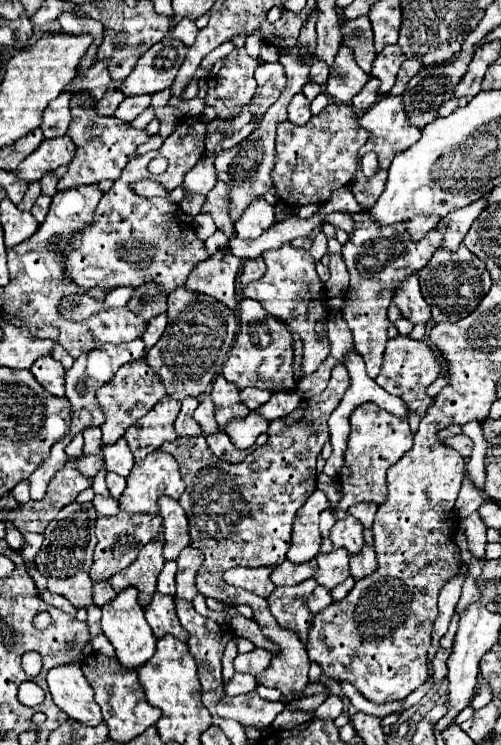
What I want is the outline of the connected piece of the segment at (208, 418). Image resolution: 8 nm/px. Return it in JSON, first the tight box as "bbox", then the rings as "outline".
{"bbox":[194,395,218,435],"outline":[[[208,395],[200,401],[198,409],[194,411],[194,419],[204,429],[204,435],[210,435],[212,431],[218,431],[218,423],[214,421],[214,405],[212,405],[212,399]]]}

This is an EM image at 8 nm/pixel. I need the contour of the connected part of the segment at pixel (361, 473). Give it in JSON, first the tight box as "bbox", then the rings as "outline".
{"bbox":[334,403,412,519],"outline":[[[362,403],[350,415],[350,437],[344,455],[344,467],[338,473],[338,483],[342,487],[342,501],[334,509],[336,519],[346,515],[346,509],[360,501],[372,501],[382,505],[386,501],[386,471],[412,447],[412,433],[408,421],[398,419],[374,403]]]}

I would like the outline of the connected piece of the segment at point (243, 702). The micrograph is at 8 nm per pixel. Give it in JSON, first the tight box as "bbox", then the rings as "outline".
{"bbox":[218,691,285,729],"outline":[[[256,691],[242,697],[224,695],[218,701],[218,715],[222,719],[234,719],[242,727],[256,727],[256,729],[266,729],[284,708],[285,704],[281,701],[264,701],[262,697],[258,697]]]}

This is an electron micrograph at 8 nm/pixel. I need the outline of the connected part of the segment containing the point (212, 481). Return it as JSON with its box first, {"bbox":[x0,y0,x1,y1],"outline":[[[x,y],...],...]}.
{"bbox":[162,363,348,697],"outline":[[[338,363],[332,369],[328,387],[320,395],[304,399],[286,417],[286,423],[284,417],[270,421],[268,441],[264,445],[264,467],[262,461],[250,461],[250,457],[236,465],[220,461],[208,449],[204,437],[178,437],[176,441],[162,445],[162,449],[174,455],[180,463],[180,473],[186,481],[186,491],[180,497],[180,505],[188,515],[192,537],[190,545],[204,553],[202,569],[196,573],[196,587],[204,597],[214,597],[228,605],[248,603],[252,607],[262,635],[280,647],[278,657],[272,657],[270,665],[256,677],[256,682],[264,687],[274,687],[284,695],[304,697],[310,667],[304,645],[296,633],[282,629],[276,623],[266,599],[226,585],[222,575],[228,567],[278,565],[286,559],[294,515],[308,501],[312,491],[316,491],[316,459],[324,443],[330,439],[326,421],[340,403],[340,397],[346,393],[348,385],[348,371],[342,363]]]}

